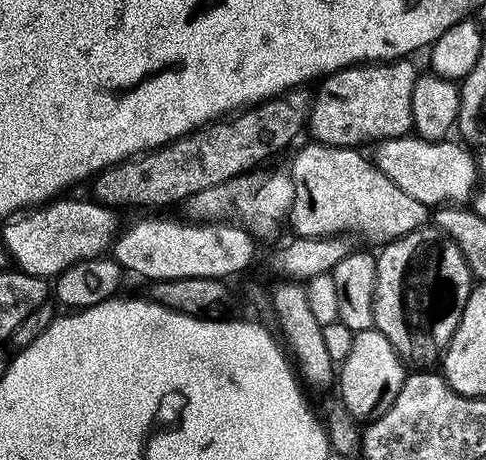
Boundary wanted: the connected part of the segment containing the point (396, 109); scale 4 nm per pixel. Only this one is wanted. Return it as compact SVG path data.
M401 57L399 59L393 59L391 61L385 61L382 63L362 63L354 67L344 67L340 71L334 72L333 75L326 75L323 79L319 80L318 86L315 88L314 98L312 101L312 110L308 112L308 121L306 124L307 130L312 130L311 138L317 143L325 143L327 147L355 147L359 148L360 143L368 143L373 141L379 141L381 139L398 138L400 136L407 136L412 131L412 98L414 97L414 81L418 74L418 68L414 64L408 63L407 58Z

